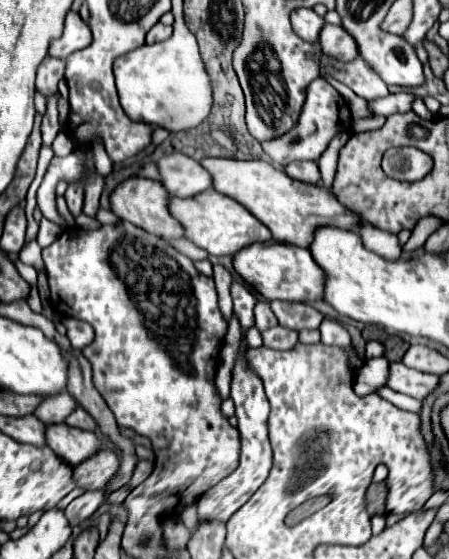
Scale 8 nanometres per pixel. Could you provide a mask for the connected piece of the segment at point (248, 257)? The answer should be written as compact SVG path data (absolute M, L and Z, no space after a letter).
M251 243L245 251L233 257L233 269L267 301L279 299L311 303L323 299L325 273L303 247L293 247L287 243Z

